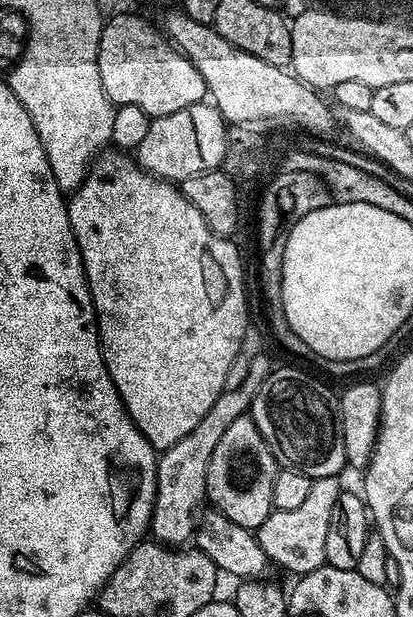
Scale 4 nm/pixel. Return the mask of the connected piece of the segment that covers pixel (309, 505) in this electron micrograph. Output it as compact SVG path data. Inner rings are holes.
M340 477L314 478L311 492L301 507L291 512L274 510L267 516L267 520L263 520L255 533L257 542L269 557L270 563L277 565L278 562L283 569L290 570L293 576L300 576L326 565L327 524L331 524L331 508L335 508L335 500L339 500L343 489L341 481Z

